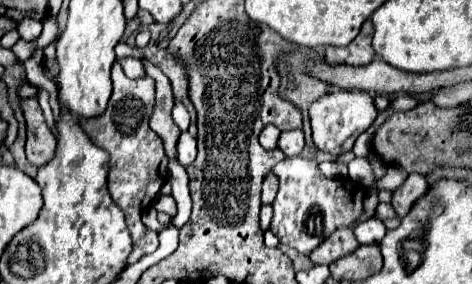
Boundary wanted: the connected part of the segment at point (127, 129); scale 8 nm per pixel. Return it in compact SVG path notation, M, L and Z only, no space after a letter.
M117 62L113 64L111 76L113 76L113 96L109 100L105 114L93 120L83 120L81 126L85 126L89 138L97 146L105 148L111 154L109 192L111 192L111 198L125 212L125 220L133 238L133 252L127 258L127 266L131 266L141 256L155 252L159 246L157 232L151 232L141 222L141 212L157 200L163 182L167 180L165 178L167 156L165 156L161 138L157 138L157 134L149 128L149 116L155 104L155 80L149 76L131 80L123 74L123 68Z

